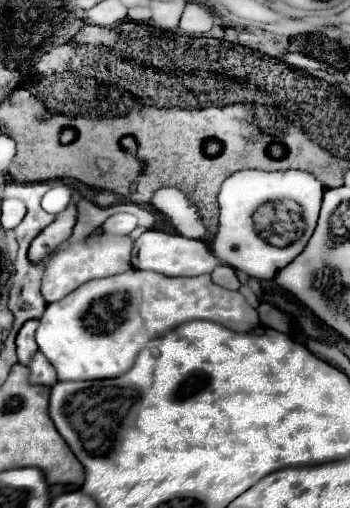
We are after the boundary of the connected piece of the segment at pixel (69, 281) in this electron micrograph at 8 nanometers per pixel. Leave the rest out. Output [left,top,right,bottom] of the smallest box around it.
[42,233,132,303]

